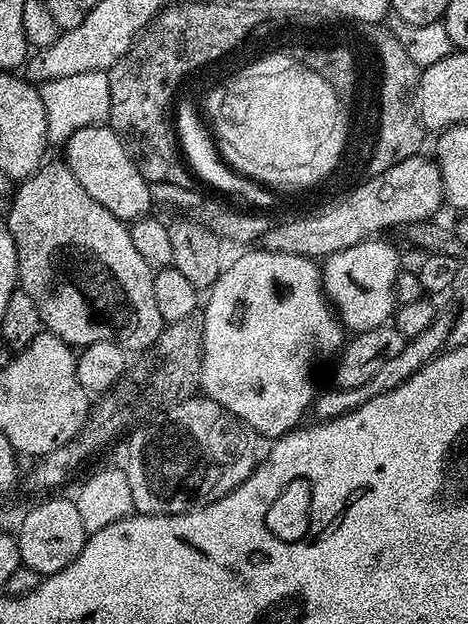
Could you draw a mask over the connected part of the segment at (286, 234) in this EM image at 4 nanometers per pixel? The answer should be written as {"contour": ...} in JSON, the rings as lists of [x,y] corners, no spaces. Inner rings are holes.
{"contour":[[[429,156],[409,157],[388,167],[388,171],[380,171],[367,178],[359,188],[351,188],[349,201],[329,216],[321,216],[316,212],[308,218],[271,224],[268,232],[260,238],[261,248],[311,259],[325,259],[336,251],[344,251],[361,241],[377,238],[385,234],[382,233],[385,229],[429,221],[438,208],[443,208],[442,176],[437,161]]]}

